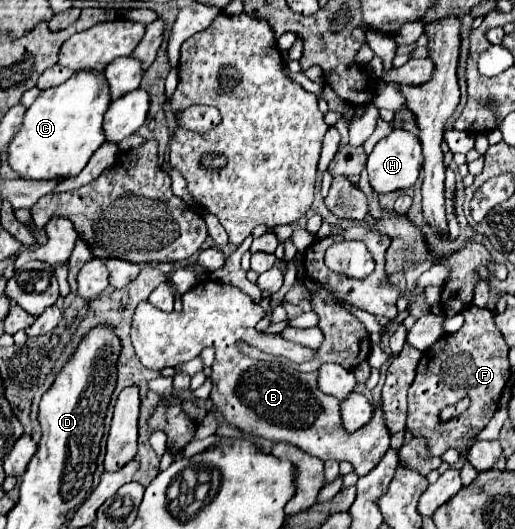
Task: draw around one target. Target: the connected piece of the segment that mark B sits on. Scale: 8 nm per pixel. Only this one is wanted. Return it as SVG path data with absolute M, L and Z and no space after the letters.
M204 280L182 296L182 312L178 314L160 312L150 302L138 304L130 334L136 356L150 370L188 362L196 358L204 346L212 346L216 350L216 358L210 376L214 384L210 400L230 426L244 434L268 438L272 442L294 444L322 460L348 460L358 476L368 474L390 446L390 432L386 430L382 406L374 410L374 418L364 428L350 434L342 428L338 400L318 390L318 370L308 374L272 372L268 362L240 356L236 342L246 340L248 344L286 360L314 358L312 348L290 342L280 334L256 330L256 322L260 322L260 318L264 318L264 310L256 306L246 292L232 284Z

